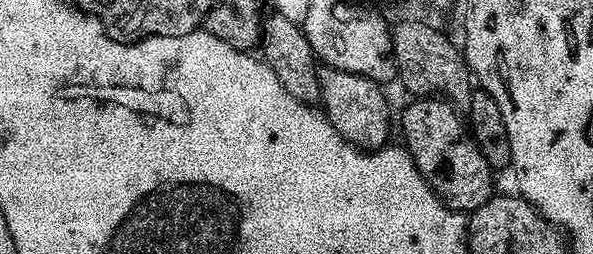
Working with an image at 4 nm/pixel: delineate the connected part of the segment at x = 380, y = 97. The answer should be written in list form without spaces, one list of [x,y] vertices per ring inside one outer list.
[[[330,67],[319,69],[319,101],[328,123],[351,145],[356,145],[358,149],[364,151],[381,149],[388,144],[390,138],[387,136],[391,133],[391,109],[387,106],[387,97],[383,94],[383,89],[384,86],[380,82],[369,79],[365,75],[353,75],[349,71]]]

